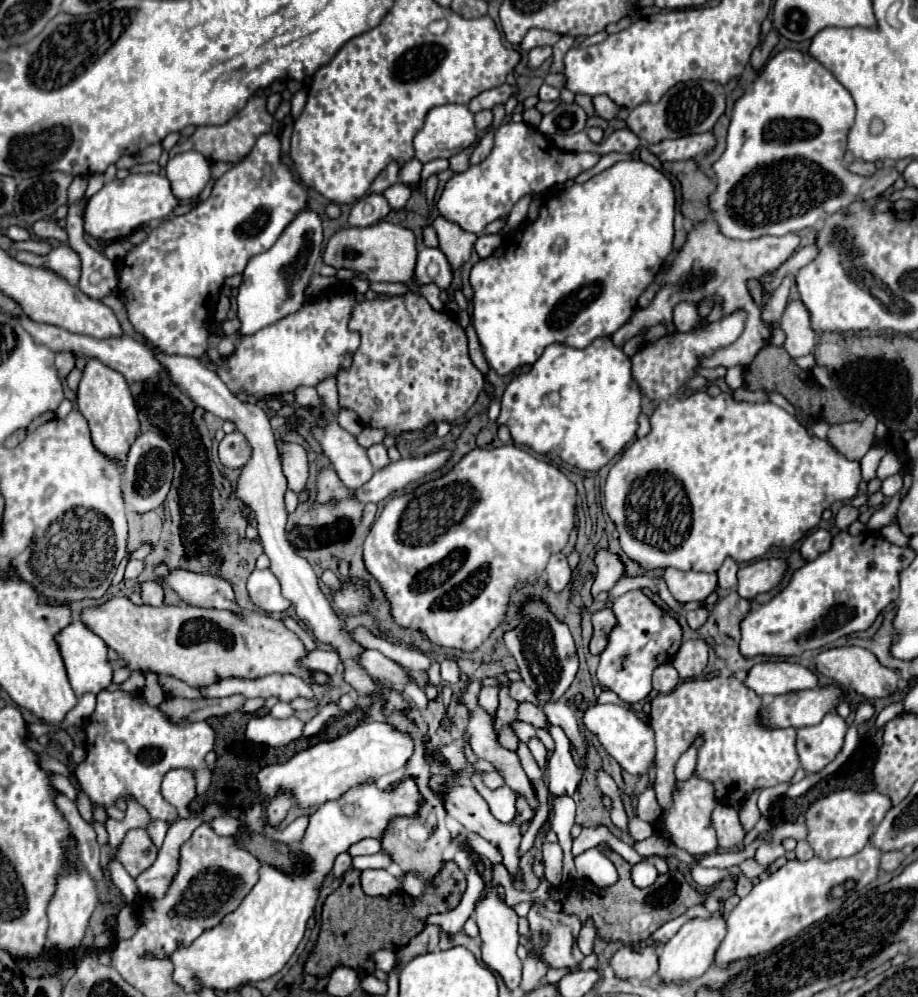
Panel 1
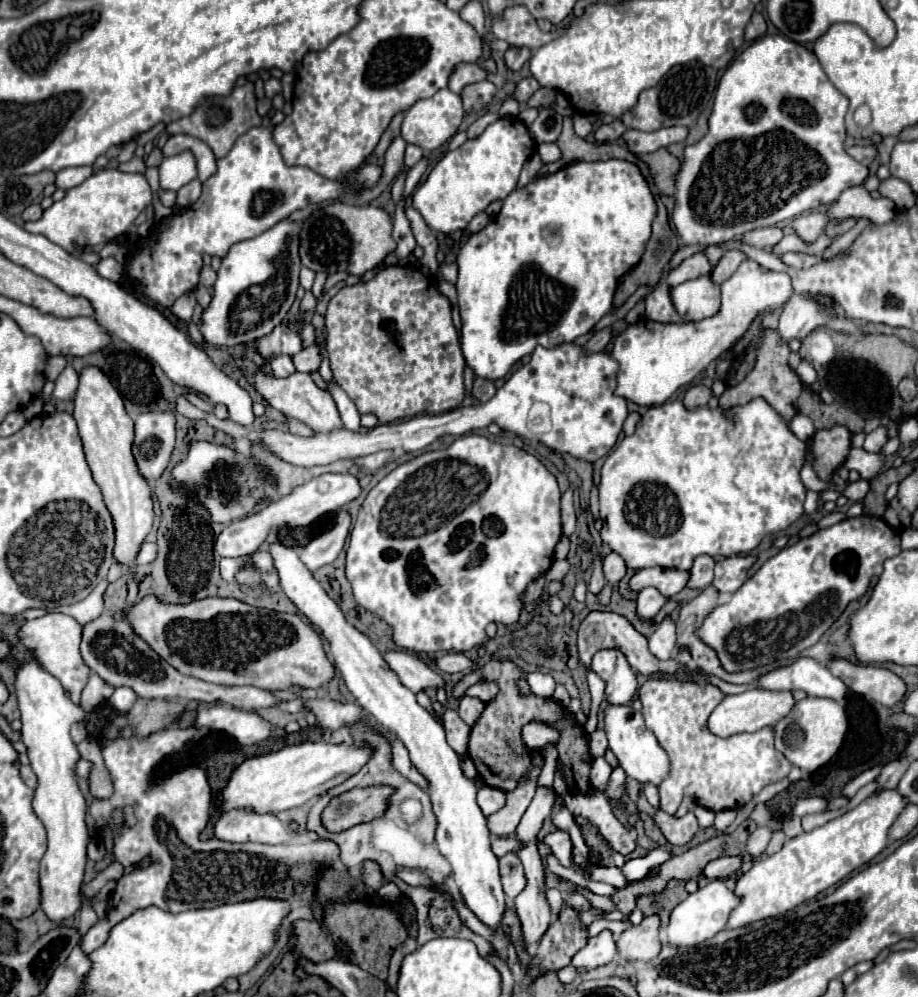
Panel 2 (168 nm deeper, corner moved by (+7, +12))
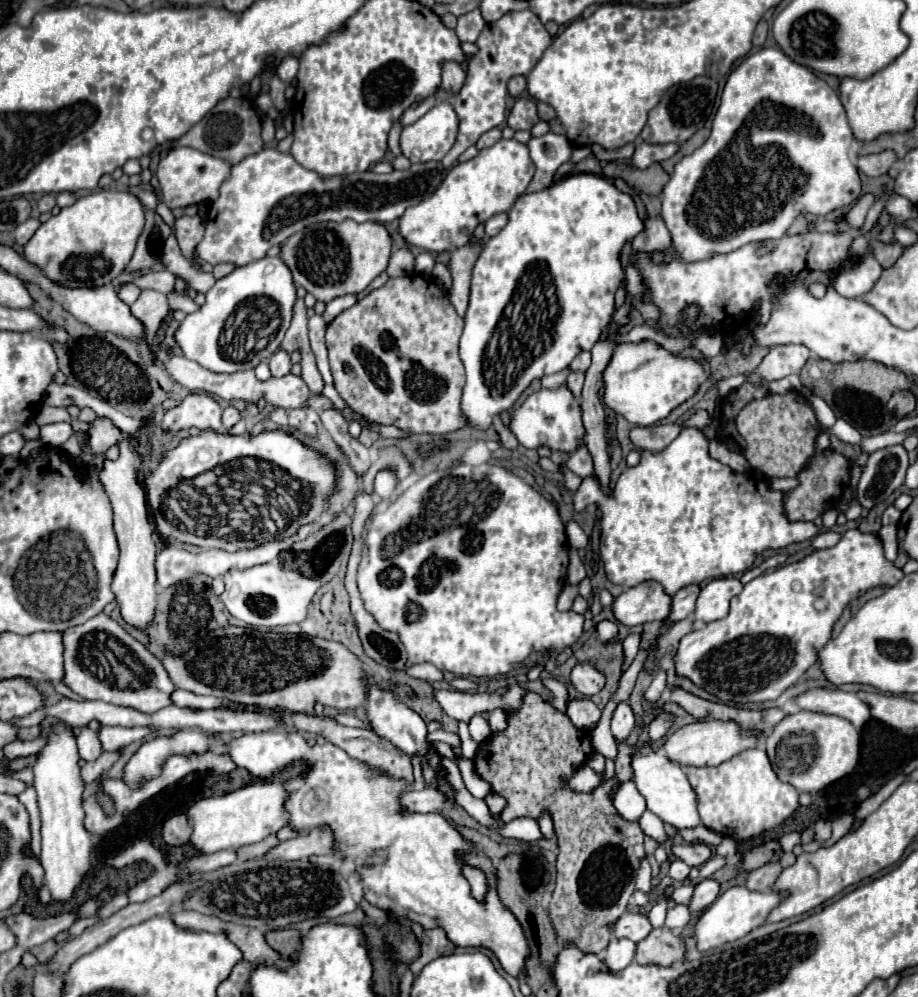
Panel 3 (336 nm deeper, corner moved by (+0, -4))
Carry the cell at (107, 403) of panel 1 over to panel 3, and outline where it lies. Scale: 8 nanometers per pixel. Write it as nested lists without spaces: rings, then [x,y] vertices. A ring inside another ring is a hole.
[[[98,416],[94,422],[90,422],[88,428],[88,448],[92,454],[102,454],[112,446],[118,446],[120,456],[116,460],[104,460],[102,468],[96,472],[96,478],[102,482],[106,494],[110,496],[110,504],[114,508],[114,532],[120,544],[120,560],[118,560],[118,570],[114,574],[112,590],[116,594],[124,620],[136,628],[146,628],[152,622],[156,608],[156,572],[154,572],[156,528],[148,516],[146,490],[138,478],[138,470],[136,470],[138,456],[130,444],[130,438],[110,418]]]

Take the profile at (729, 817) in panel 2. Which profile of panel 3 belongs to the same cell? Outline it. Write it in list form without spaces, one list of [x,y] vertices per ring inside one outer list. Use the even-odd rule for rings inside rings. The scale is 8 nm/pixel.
[[[722,836],[722,842],[716,846],[716,852],[722,854],[722,856],[728,856],[728,858],[734,858],[734,854],[736,854],[736,840],[728,838],[728,836]]]

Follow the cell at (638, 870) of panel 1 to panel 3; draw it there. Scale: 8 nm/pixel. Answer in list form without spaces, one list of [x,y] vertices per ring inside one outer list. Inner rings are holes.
[[[672,860],[672,862],[670,862],[670,868],[668,868],[668,876],[670,876],[670,878],[682,882],[682,880],[686,880],[688,872],[690,872],[690,866],[684,864],[682,860]]]

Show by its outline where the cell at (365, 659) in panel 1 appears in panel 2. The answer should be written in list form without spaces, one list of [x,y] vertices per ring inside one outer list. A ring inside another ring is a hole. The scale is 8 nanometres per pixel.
[[[403,650],[385,652],[383,658],[399,676],[399,680],[415,694],[427,688],[445,688],[445,680],[437,672],[433,672],[425,662],[421,662],[417,656],[409,652]]]

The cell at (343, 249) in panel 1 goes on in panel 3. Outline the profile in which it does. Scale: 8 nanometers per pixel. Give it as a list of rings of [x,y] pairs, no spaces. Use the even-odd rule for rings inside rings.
[[[320,222],[292,234],[282,244],[282,260],[292,270],[294,282],[304,286],[316,300],[330,302],[346,294],[360,294],[366,286],[386,270],[392,252],[392,238],[382,224],[376,222]]]

